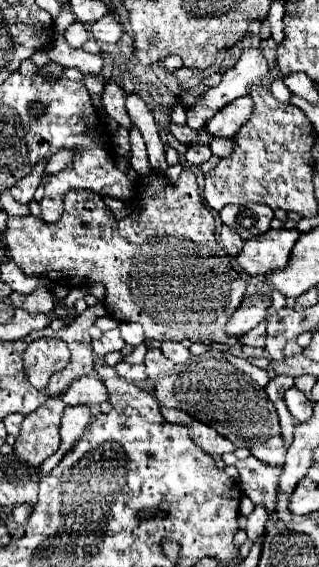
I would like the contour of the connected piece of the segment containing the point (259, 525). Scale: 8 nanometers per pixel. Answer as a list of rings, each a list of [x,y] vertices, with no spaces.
[[[257,505],[257,507],[253,509],[253,513],[249,515],[249,521],[247,521],[247,527],[245,527],[247,537],[249,537],[251,543],[253,543],[255,539],[259,539],[259,537],[265,533],[265,519],[267,519],[265,509]]]

